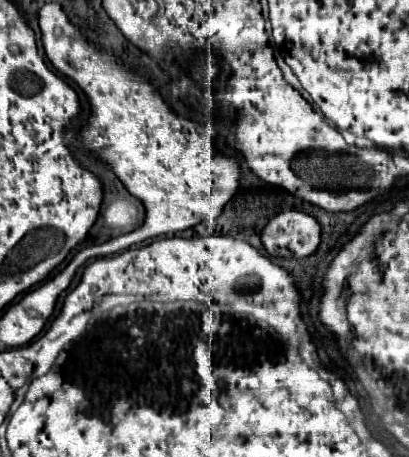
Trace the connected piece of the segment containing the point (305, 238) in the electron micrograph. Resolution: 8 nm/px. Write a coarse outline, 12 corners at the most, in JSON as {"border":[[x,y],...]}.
{"border":[[284,211],[264,227],[262,243],[276,259],[308,257],[320,225]]}

